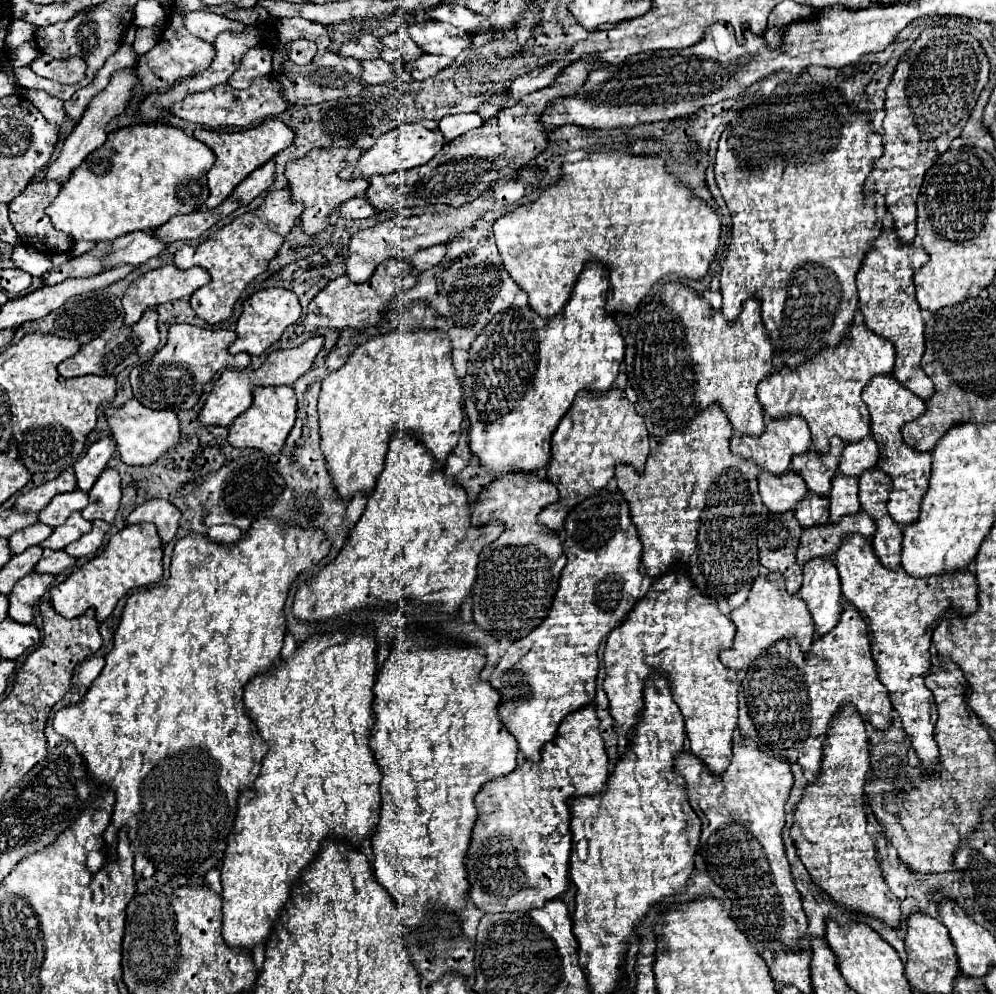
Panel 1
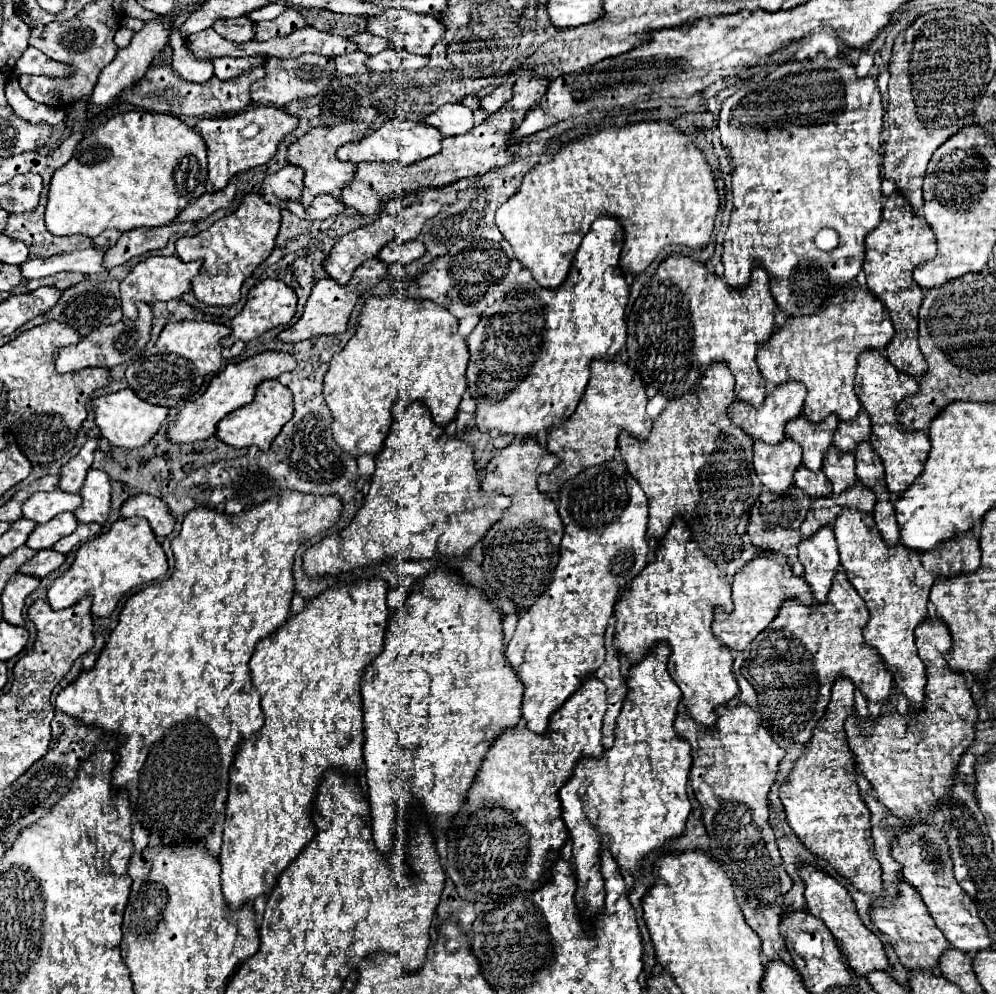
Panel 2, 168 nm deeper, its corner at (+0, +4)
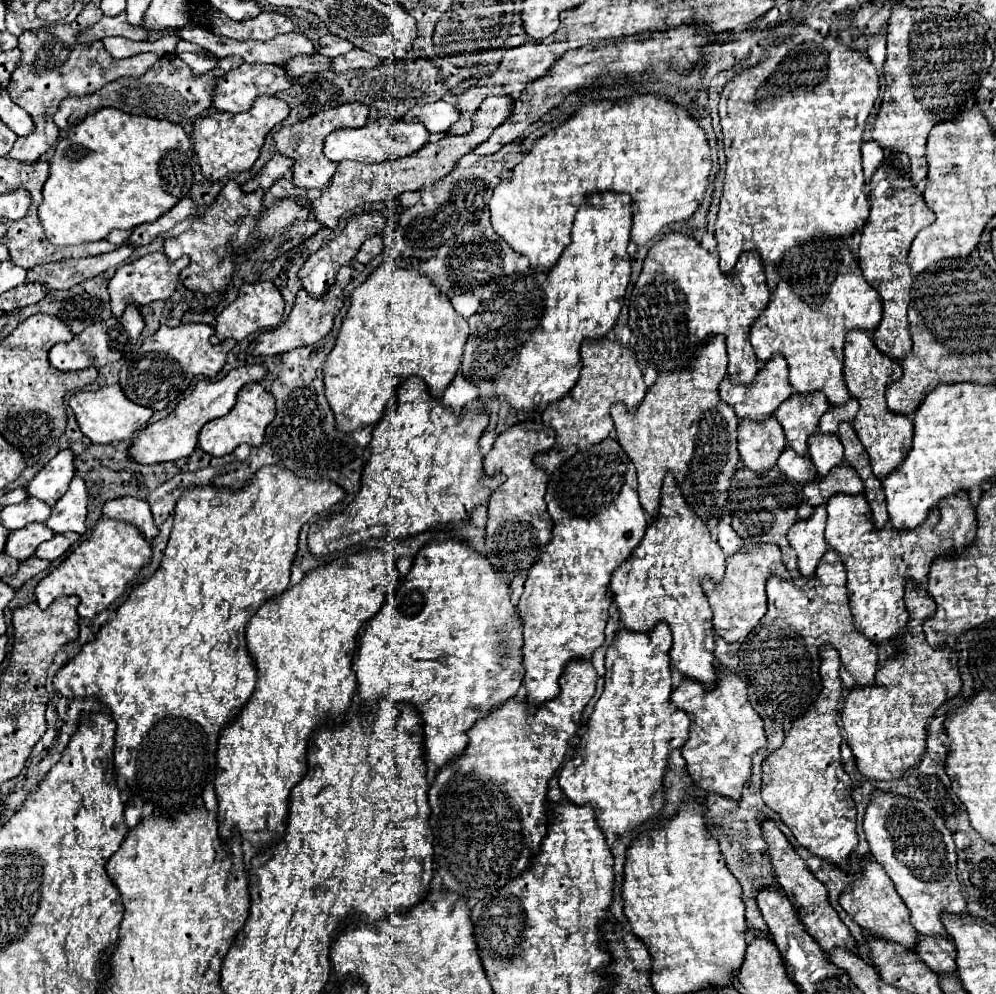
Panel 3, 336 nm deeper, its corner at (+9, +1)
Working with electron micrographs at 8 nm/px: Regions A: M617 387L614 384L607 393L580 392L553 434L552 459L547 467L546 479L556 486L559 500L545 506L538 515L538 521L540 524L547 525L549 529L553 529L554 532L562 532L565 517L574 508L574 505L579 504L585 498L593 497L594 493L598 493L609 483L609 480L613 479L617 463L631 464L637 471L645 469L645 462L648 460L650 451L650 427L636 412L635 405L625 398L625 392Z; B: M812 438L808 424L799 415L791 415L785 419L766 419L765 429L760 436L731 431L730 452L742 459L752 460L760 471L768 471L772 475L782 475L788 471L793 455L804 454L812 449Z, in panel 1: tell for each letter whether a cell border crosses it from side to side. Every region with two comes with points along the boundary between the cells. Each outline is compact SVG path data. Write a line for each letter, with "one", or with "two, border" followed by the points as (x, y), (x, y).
A: one
B: one

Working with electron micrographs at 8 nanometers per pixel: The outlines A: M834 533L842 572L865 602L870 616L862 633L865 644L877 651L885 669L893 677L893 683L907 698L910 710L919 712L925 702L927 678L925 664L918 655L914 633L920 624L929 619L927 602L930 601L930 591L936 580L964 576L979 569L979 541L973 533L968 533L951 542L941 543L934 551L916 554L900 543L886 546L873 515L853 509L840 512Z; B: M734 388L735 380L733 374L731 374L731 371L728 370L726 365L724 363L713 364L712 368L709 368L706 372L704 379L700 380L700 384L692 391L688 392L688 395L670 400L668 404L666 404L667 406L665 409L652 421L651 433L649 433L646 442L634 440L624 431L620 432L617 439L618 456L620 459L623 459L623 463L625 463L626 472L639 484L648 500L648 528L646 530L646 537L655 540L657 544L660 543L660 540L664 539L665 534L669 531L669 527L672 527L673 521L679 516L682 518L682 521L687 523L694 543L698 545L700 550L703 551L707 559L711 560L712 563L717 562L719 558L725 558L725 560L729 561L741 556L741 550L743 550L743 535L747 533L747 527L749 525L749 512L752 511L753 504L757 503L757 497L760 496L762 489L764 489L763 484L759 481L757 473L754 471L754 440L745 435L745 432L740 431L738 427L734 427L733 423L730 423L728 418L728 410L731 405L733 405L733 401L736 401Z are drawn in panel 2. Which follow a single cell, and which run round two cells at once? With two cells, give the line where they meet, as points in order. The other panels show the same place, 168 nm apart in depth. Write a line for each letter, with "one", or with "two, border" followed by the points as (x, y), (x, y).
A: one
B: one

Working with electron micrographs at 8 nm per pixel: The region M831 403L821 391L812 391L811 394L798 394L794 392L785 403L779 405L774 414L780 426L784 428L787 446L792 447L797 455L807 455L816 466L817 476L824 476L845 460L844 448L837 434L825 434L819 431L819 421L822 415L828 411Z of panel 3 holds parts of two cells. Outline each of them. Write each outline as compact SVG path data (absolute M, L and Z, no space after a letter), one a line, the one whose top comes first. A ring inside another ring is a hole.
M821 391L811 394L794 392L785 403L779 405L774 414L780 426L784 428L787 446L797 455L807 455L808 436L819 430L819 421L828 411L831 403Z
M817 430L808 436L809 459L816 466L817 476L824 476L845 460L844 448L837 434L825 434Z

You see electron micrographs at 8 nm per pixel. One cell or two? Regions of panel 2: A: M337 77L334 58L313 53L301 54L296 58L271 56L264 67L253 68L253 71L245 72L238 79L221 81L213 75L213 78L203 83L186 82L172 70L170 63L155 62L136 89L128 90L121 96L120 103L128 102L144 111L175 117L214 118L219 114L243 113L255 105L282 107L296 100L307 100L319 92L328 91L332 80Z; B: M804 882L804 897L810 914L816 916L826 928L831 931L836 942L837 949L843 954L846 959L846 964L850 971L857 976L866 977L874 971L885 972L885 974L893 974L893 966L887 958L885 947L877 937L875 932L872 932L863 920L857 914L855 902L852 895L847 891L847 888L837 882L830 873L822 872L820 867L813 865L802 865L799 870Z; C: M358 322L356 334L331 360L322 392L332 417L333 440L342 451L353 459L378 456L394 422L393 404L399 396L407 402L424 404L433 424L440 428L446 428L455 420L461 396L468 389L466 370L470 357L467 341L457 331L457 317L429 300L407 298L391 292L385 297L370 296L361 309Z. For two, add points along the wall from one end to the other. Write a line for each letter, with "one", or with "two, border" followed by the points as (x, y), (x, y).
A: two, border (264, 67), (265, 76), (257, 79), (251, 85), (249, 91), (250, 97), (255, 104)
B: one
C: one

